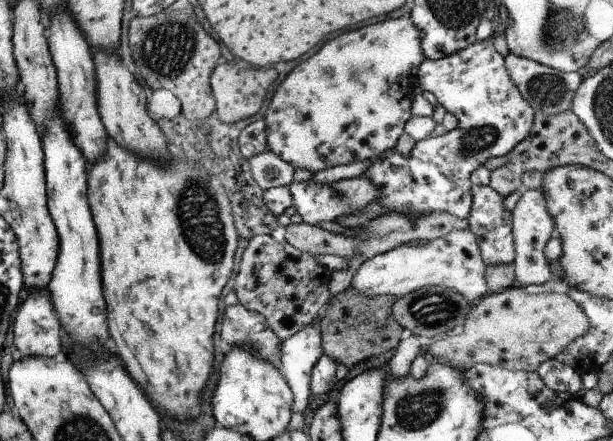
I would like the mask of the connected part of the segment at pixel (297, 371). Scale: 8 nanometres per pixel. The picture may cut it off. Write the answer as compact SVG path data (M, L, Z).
M318 324L306 326L280 344L280 370L294 392L294 413L302 414L308 407L312 370L322 354L321 328Z

